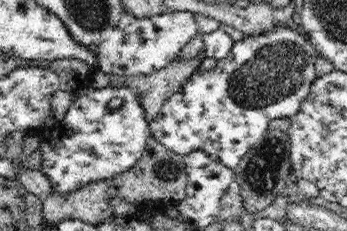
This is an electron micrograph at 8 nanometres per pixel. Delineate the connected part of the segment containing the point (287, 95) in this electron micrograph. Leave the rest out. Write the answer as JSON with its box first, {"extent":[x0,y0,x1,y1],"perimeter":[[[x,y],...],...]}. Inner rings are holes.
{"extent":[149,28,318,168],"perimeter":[[[294,28],[276,29],[257,37],[244,36],[235,47],[232,54],[218,61],[212,70],[200,70],[164,100],[158,114],[152,116],[149,122],[154,140],[182,157],[202,151],[212,160],[235,168],[242,156],[266,134],[271,120],[284,118],[298,110],[302,98],[306,98],[316,78],[314,62],[318,55],[307,37],[297,33]]]}

